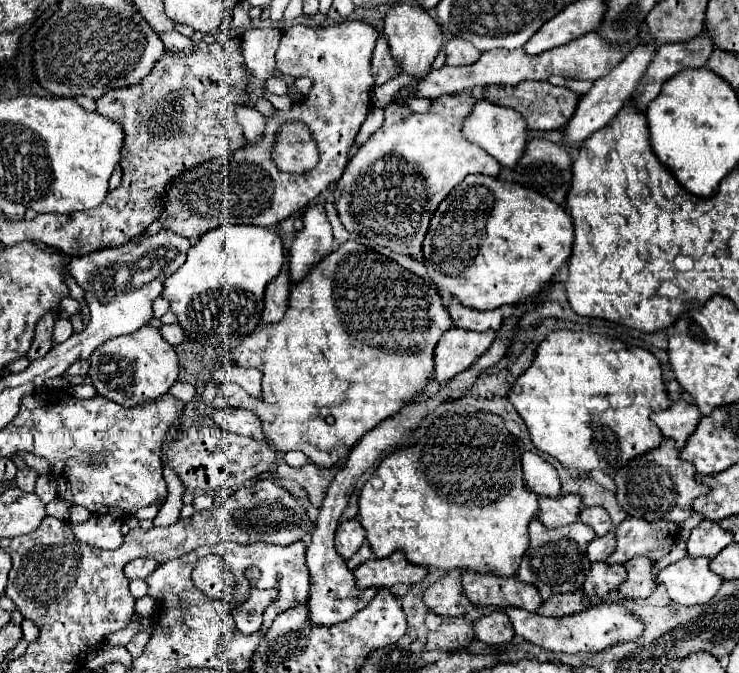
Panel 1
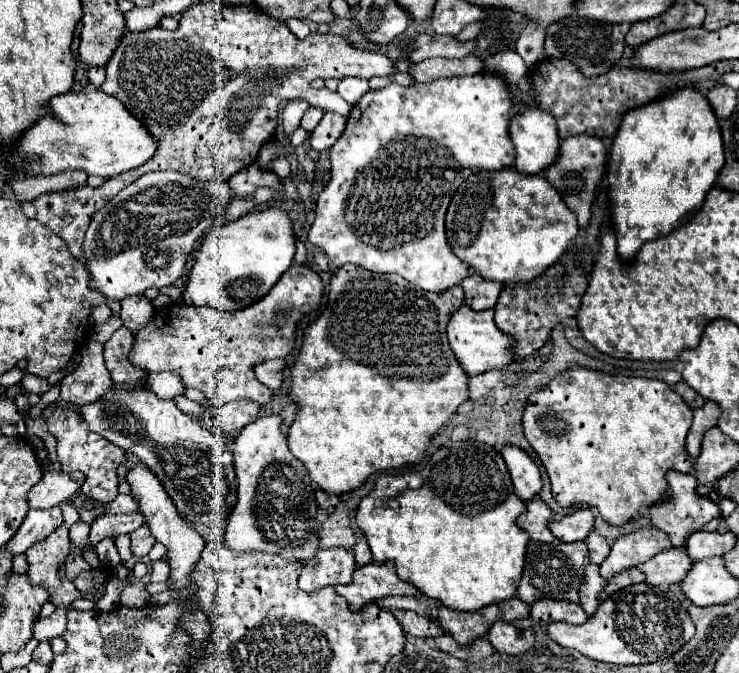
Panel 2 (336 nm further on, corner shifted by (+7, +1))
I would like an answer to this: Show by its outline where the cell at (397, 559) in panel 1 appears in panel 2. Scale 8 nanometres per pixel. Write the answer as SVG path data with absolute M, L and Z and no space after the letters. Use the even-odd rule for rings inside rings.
M386 561L382 565L368 563L364 567L356 567L354 581L350 585L338 585L336 593L346 597L350 609L354 611L386 595L420 595L414 585L402 581L396 575L392 561Z

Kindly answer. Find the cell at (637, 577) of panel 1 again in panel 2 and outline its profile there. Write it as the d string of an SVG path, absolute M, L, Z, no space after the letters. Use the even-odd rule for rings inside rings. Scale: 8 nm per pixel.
M672 547L636 567L644 573L648 585L670 587L670 585L682 581L682 577L690 571L690 565L692 565L692 559L688 557L688 553L684 549Z

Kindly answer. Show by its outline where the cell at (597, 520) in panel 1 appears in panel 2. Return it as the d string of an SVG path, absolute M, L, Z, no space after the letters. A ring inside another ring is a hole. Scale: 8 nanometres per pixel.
M592 531L592 533L588 535L586 545L588 545L588 551L590 551L590 561L592 561L592 563L602 563L602 561L608 557L608 553L610 553L608 541L606 541L602 535L598 535L596 531Z

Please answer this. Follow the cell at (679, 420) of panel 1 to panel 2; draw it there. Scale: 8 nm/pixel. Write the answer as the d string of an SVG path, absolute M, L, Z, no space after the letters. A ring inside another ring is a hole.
M706 401L704 407L698 407L694 409L694 419L692 419L692 427L688 431L688 437L686 437L686 451L690 457L698 457L700 453L700 443L702 443L702 437L704 433L716 425L720 417L720 409L714 401Z

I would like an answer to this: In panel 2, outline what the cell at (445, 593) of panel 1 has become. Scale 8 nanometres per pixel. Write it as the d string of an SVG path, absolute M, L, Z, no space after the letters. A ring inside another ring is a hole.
M406 611L404 619L402 619L402 629L414 637L436 637L436 635L444 633L436 625L436 621L430 621L428 617L422 617L414 611Z

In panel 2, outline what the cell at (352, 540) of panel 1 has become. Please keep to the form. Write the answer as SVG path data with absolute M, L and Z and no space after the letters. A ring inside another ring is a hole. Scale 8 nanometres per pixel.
M344 547L320 549L314 557L304 563L304 569L298 577L298 585L304 591L314 591L326 585L350 583L356 569L354 553Z

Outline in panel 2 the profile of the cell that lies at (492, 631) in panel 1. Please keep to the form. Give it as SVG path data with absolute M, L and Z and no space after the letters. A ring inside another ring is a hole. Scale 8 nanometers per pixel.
M496 621L488 631L488 641L492 647L506 655L520 655L526 653L534 645L534 631L532 629L518 629L512 623Z

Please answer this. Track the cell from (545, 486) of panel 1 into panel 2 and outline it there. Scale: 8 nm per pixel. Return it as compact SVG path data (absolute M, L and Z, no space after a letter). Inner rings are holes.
M508 445L502 449L502 457L508 465L508 471L512 475L512 483L516 489L516 495L526 503L534 499L542 489L542 477L538 465L518 447Z

